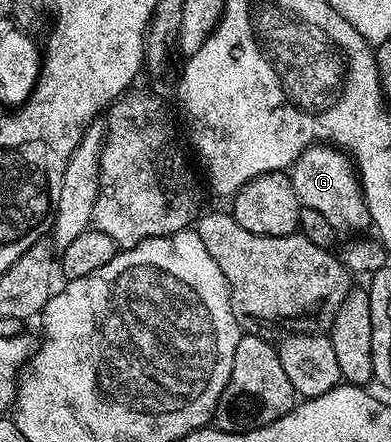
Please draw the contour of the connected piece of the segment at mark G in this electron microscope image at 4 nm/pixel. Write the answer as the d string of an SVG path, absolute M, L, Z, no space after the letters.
M315 144L300 154L288 175L298 195L299 205L324 214L336 230L358 234L371 227L366 199L362 197L362 181L345 152L325 144Z

